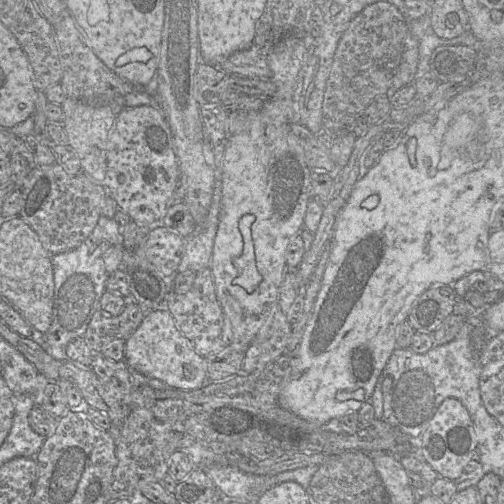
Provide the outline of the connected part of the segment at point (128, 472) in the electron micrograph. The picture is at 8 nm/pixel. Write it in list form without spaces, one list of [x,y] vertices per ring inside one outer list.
[[[145,408],[130,409],[116,445],[117,466],[111,485],[111,501],[120,498],[136,500],[140,480],[161,481],[169,472],[169,460],[177,451],[178,434],[156,420]]]

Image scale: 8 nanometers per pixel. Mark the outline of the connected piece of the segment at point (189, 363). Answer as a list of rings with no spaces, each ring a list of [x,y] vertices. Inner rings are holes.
[[[164,306],[148,311],[137,330],[126,340],[125,362],[131,370],[160,380],[170,388],[194,391],[208,382],[206,359],[191,347]]]

